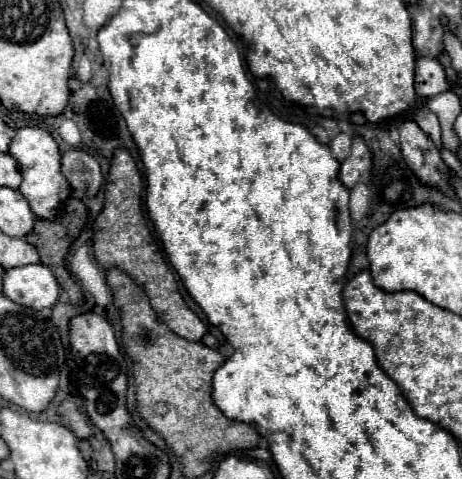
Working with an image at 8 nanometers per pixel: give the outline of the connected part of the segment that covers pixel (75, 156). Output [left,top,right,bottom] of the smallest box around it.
[61,149,103,197]

